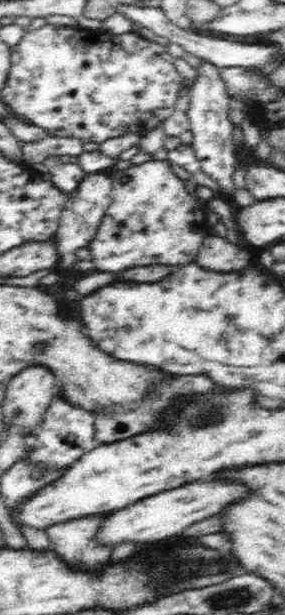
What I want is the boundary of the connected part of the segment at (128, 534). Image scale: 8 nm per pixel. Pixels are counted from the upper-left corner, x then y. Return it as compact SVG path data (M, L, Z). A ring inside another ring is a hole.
M205 481L205 483L189 483L181 485L177 489L157 493L153 497L147 497L109 515L101 529L97 539L101 543L113 543L119 545L123 541L137 541L137 543L153 543L171 535L181 533L193 523L199 523L211 515L221 513L227 505L231 505L237 499L243 499L249 495L249 487L245 483L231 483L231 481Z

